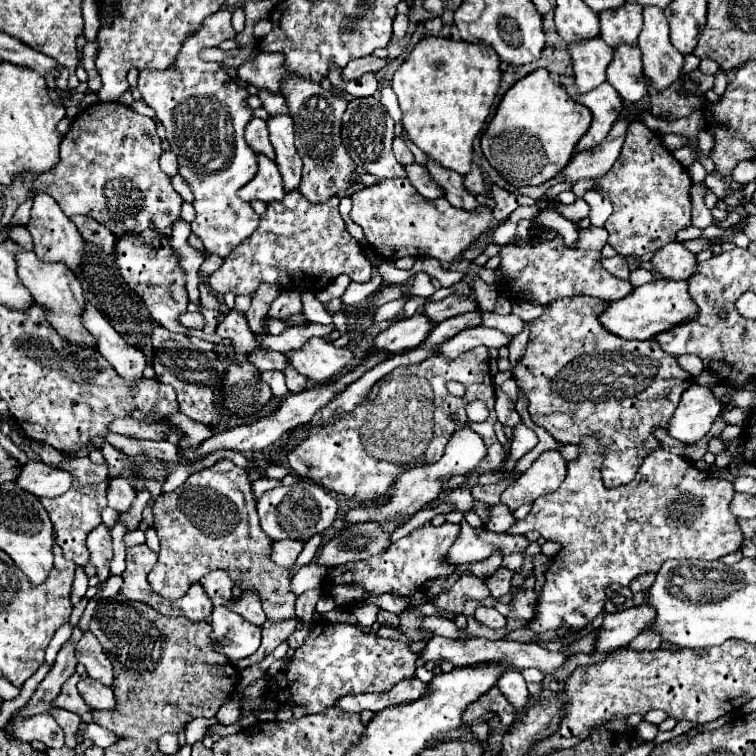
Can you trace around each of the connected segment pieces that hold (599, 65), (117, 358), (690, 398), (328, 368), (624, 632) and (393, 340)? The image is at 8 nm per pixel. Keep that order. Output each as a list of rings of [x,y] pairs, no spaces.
[[[600,39],[578,41],[568,47],[574,63],[574,79],[578,93],[588,93],[606,81],[606,67],[612,61],[614,51]]]
[[[88,303],[82,315],[86,329],[98,337],[100,355],[114,367],[114,371],[128,383],[136,385],[146,369],[146,357],[140,349],[126,345],[126,341],[114,331],[114,327]]]
[[[692,383],[680,397],[680,403],[670,419],[668,433],[682,443],[696,443],[710,431],[710,425],[722,413],[722,407],[722,401],[710,387]]]
[[[310,337],[302,349],[286,353],[288,363],[304,377],[314,383],[324,383],[354,365],[354,355],[350,349],[334,347],[320,337]]]
[[[648,603],[632,609],[616,611],[612,615],[608,613],[598,631],[596,651],[608,653],[618,647],[626,647],[636,635],[640,635],[646,627],[654,623],[654,617],[656,617],[656,609]]]
[[[416,313],[408,319],[394,321],[388,329],[384,329],[376,337],[374,347],[392,351],[392,353],[402,351],[402,349],[412,349],[430,335],[434,325],[436,325],[436,321],[432,321],[426,313]]]

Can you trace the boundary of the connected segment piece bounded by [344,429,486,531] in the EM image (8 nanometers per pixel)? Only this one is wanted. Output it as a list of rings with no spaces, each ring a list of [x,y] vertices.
[[[460,429],[458,433],[454,433],[454,437],[448,441],[446,451],[442,455],[442,459],[434,465],[422,465],[422,467],[414,467],[414,471],[406,471],[398,477],[398,481],[392,487],[392,497],[386,499],[386,503],[368,503],[368,505],[360,505],[352,511],[346,513],[346,523],[344,525],[352,525],[352,523],[366,523],[366,521],[376,521],[378,525],[382,525],[386,531],[394,531],[400,517],[404,515],[412,515],[416,511],[420,511],[426,503],[438,499],[438,493],[446,487],[446,483],[456,477],[456,475],[470,475],[474,471],[474,467],[478,467],[478,463],[482,461],[482,455],[486,453],[484,441],[478,437],[478,433],[474,433],[472,429]]]

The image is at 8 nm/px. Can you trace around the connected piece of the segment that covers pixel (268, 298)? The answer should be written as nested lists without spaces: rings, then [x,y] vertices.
[[[260,285],[258,291],[254,291],[252,295],[252,301],[250,309],[246,311],[246,319],[248,319],[248,325],[254,333],[258,333],[258,329],[263,329],[262,319],[268,313],[272,301],[278,297],[278,287],[276,285]]]

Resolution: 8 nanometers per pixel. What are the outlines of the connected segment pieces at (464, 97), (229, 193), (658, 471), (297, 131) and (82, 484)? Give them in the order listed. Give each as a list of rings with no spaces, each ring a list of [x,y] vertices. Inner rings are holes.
[[[426,37],[392,77],[406,137],[432,161],[460,175],[470,173],[472,143],[482,131],[500,87],[500,61],[490,45]]]
[[[226,7],[208,17],[202,29],[188,37],[178,53],[174,69],[166,71],[140,71],[138,91],[148,107],[152,107],[166,127],[166,139],[172,143],[172,151],[178,155],[180,175],[188,181],[194,193],[196,219],[192,221],[192,233],[196,233],[208,253],[226,257],[246,237],[250,237],[260,221],[250,203],[240,201],[238,189],[244,187],[258,169],[258,155],[244,139],[246,123],[254,117],[246,105],[248,91],[238,85],[220,63],[200,59],[200,51],[206,47],[218,47],[222,41],[234,39],[232,11]]]
[[[586,437],[586,441],[582,441],[580,445],[580,457],[568,463],[568,475],[560,489],[536,499],[532,511],[520,523],[514,523],[506,531],[510,535],[524,535],[536,529],[544,539],[562,545],[562,551],[552,559],[552,567],[546,571],[546,583],[536,605],[536,619],[528,623],[528,629],[532,629],[534,633],[560,627],[572,631],[584,629],[598,617],[598,613],[604,611],[606,589],[612,583],[620,583],[626,587],[638,575],[656,573],[668,559],[716,561],[728,553],[738,551],[744,539],[738,529],[736,517],[728,509],[736,493],[732,481],[710,477],[706,471],[698,471],[684,457],[664,451],[662,447],[646,457],[636,477],[624,487],[606,489],[600,477],[600,465],[602,455],[598,453],[598,441],[594,441],[594,437]]]
[[[292,75],[282,85],[284,99],[290,107],[290,115],[294,119],[294,137],[296,151],[304,161],[300,193],[310,203],[326,203],[336,197],[340,191],[350,189],[356,183],[356,165],[350,159],[348,151],[342,145],[342,113],[346,111],[346,99],[336,99],[330,91],[306,81],[304,77]]]
[[[78,451],[78,453],[72,453],[68,455],[70,459],[64,459],[58,467],[76,467],[76,475],[74,475],[74,481],[72,481],[72,487],[60,495],[60,497],[54,498],[41,498],[40,503],[42,507],[46,509],[46,513],[50,515],[52,523],[54,523],[54,529],[56,529],[56,543],[60,545],[62,553],[66,559],[74,561],[78,567],[84,567],[88,563],[88,547],[86,547],[86,537],[92,529],[96,529],[102,519],[100,519],[100,513],[102,509],[106,507],[106,485],[108,485],[108,463],[92,463],[90,457],[88,457],[88,451]]]

